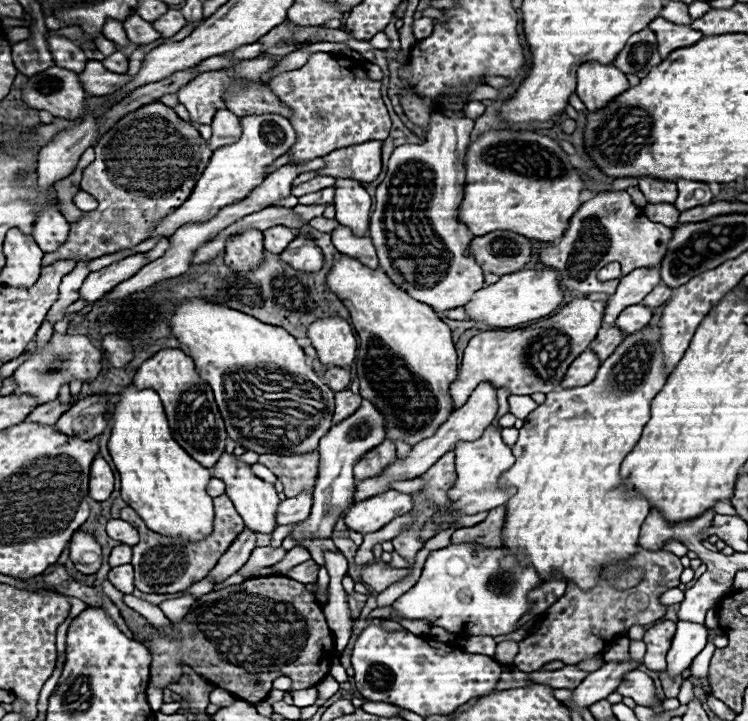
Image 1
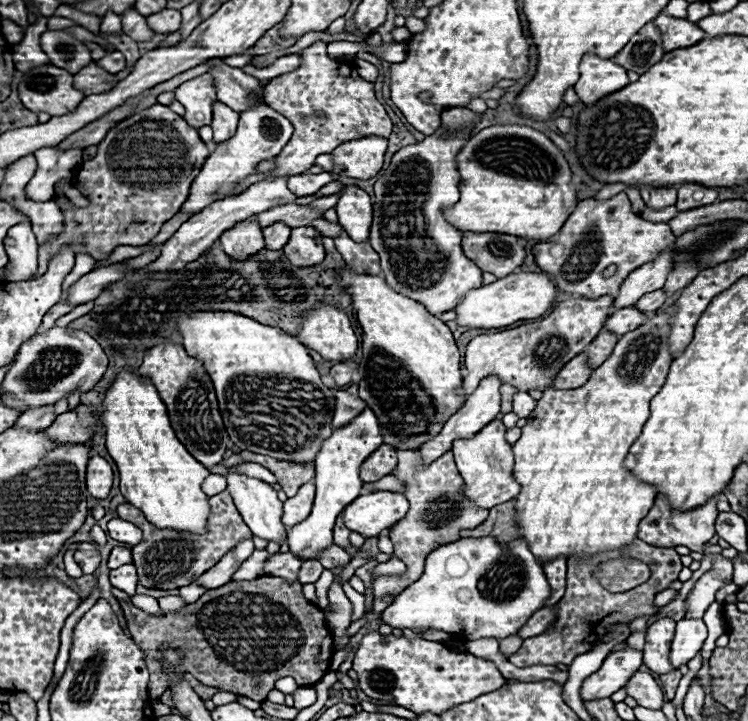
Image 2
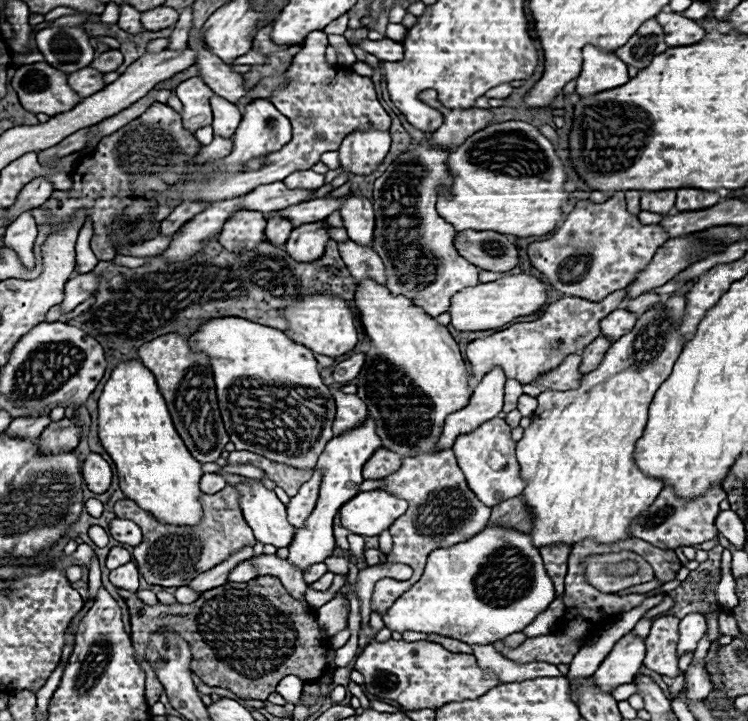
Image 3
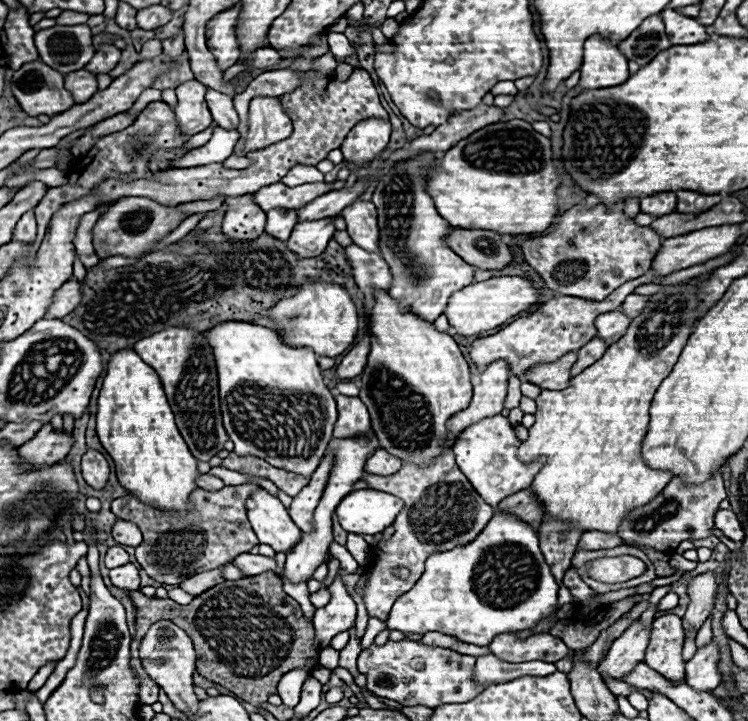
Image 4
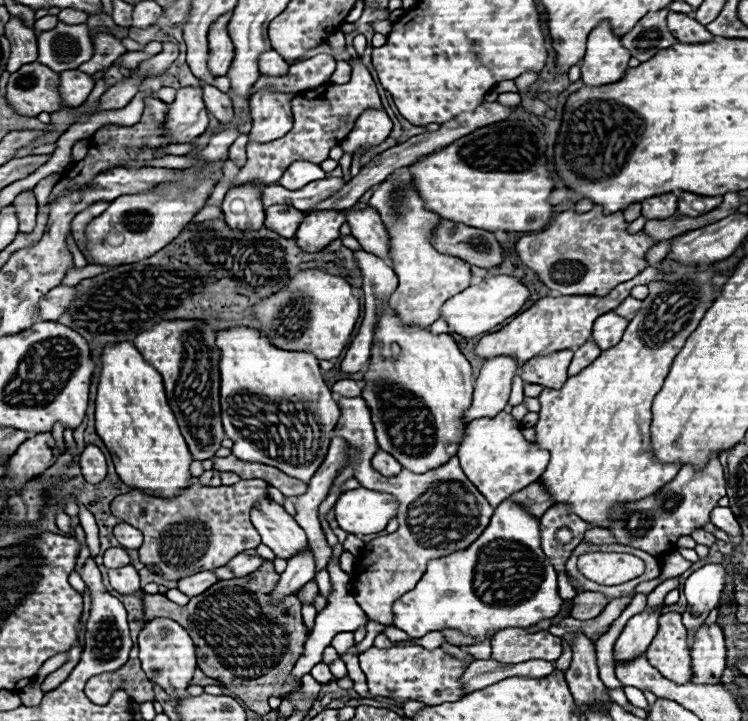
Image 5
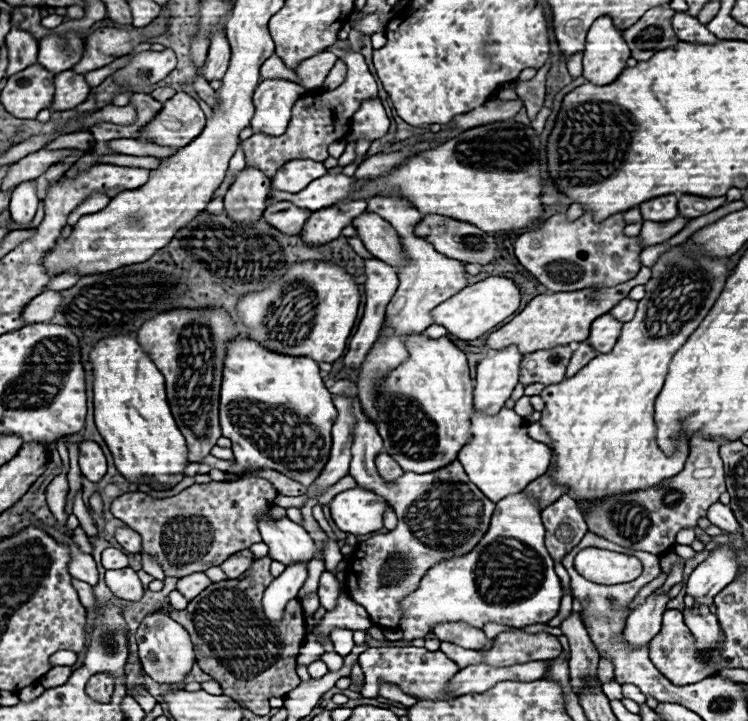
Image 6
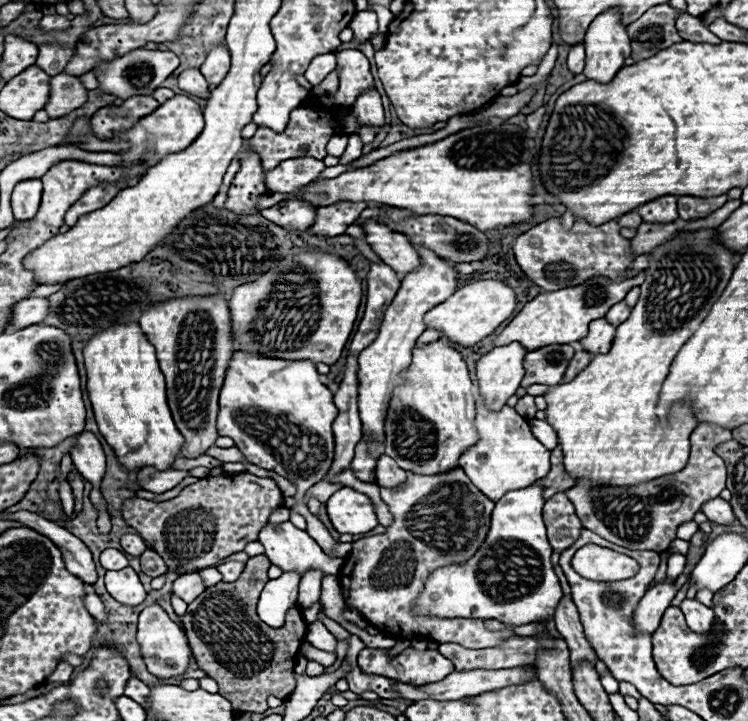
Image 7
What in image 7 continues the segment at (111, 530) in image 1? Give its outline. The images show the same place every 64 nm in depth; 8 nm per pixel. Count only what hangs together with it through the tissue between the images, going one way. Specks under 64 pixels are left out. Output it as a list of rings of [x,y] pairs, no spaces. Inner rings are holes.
[[[124,534],[124,536],[120,538],[120,544],[122,544],[122,550],[124,550],[126,554],[132,554],[132,556],[140,556],[140,554],[146,550],[144,540],[142,540],[138,534]]]

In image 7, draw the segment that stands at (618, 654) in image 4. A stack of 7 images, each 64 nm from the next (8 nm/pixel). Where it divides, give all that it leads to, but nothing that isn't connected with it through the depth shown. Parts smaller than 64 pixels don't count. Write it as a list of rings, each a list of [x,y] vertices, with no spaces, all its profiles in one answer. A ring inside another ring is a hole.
[[[664,580],[644,594],[634,610],[634,630],[644,634],[654,634],[660,626],[660,618],[664,610],[670,606],[670,600],[676,596],[674,582]]]

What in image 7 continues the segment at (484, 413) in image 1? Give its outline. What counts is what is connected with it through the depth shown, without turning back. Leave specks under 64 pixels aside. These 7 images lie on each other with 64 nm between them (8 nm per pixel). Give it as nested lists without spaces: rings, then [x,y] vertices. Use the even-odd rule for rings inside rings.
[[[512,342],[492,348],[478,360],[478,396],[488,410],[500,410],[518,390],[524,374],[524,354],[526,350],[518,342]]]

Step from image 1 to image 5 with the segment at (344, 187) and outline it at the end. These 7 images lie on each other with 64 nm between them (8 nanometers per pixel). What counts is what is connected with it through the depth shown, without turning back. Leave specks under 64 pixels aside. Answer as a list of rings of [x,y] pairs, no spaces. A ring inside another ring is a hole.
[[[366,204],[366,208],[346,210],[344,214],[350,224],[350,234],[360,242],[360,246],[380,258],[388,258],[388,232],[378,212]]]

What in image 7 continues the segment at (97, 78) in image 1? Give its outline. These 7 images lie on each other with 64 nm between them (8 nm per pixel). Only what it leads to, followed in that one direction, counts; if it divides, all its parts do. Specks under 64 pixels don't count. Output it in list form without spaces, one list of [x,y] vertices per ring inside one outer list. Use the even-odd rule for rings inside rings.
[[[56,74],[52,76],[50,82],[50,98],[48,104],[44,106],[44,110],[48,112],[50,118],[58,118],[64,116],[76,108],[80,108],[86,100],[88,100],[88,90],[82,86],[78,76],[70,76],[70,74]]]

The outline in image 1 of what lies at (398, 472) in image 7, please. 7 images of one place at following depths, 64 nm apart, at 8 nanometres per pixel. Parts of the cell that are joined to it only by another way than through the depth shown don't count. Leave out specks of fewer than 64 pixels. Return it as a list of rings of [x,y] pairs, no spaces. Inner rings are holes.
[[[384,440],[370,452],[366,452],[356,464],[354,464],[354,478],[372,478],[374,474],[380,474],[390,462],[394,462],[396,456],[396,446],[390,440]]]

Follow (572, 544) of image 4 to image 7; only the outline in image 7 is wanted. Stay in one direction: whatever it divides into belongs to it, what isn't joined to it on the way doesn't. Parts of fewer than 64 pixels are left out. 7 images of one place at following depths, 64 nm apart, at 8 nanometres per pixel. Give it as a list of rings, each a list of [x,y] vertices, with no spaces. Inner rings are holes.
[[[556,494],[556,498],[550,498],[544,504],[542,516],[548,528],[548,542],[558,554],[570,548],[584,528],[582,522],[576,518],[574,504],[566,498],[566,494]]]

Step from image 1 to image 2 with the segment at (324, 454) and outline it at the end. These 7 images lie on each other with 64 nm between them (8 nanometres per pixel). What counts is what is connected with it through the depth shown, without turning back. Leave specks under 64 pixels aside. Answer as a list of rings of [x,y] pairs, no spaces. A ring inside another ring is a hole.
[[[366,406],[362,414],[358,414],[352,422],[348,422],[342,428],[336,428],[330,438],[322,442],[320,452],[316,454],[316,498],[314,498],[314,508],[312,514],[300,522],[298,526],[288,530],[286,542],[290,544],[290,552],[302,556],[304,560],[316,558],[316,554],[332,544],[332,528],[336,518],[342,514],[342,510],[354,502],[354,498],[360,496],[362,480],[358,474],[360,462],[366,460],[378,446],[382,444],[380,436],[380,424],[376,414]]]

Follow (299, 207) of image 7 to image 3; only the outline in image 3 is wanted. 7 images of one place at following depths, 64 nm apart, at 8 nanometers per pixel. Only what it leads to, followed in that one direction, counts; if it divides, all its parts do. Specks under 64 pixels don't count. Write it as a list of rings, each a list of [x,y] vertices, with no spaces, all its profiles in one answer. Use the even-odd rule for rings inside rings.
[[[270,218],[268,226],[266,226],[266,240],[272,242],[274,246],[282,246],[286,244],[286,238],[290,236],[294,226],[290,226],[290,222],[286,222],[284,218]]]

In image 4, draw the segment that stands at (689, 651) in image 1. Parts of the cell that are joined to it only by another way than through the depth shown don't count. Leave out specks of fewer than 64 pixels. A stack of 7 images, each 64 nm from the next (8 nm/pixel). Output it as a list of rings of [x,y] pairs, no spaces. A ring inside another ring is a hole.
[[[714,572],[700,574],[690,582],[690,586],[688,586],[690,606],[682,618],[684,632],[688,632],[690,628],[696,628],[696,632],[698,632],[702,628],[702,624],[706,622],[706,618],[712,610],[716,592],[718,592],[718,582],[716,582]]]

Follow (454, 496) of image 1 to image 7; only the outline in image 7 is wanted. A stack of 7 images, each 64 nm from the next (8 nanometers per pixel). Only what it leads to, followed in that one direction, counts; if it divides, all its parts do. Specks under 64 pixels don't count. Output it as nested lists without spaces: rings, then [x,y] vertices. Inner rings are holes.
[[[478,402],[474,426],[478,430],[478,442],[462,454],[460,466],[474,486],[478,486],[490,500],[498,502],[506,492],[526,488],[550,470],[550,450],[532,436],[528,420],[516,414],[514,408],[504,406],[502,410],[492,412]]]

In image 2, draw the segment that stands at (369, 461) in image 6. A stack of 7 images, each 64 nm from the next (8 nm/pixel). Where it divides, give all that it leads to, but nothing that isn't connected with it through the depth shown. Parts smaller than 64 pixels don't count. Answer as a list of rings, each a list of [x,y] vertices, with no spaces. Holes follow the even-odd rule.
[[[336,390],[334,394],[336,394],[336,410],[332,418],[332,428],[338,428],[350,422],[350,418],[356,418],[364,410],[366,402],[362,402],[362,398],[350,394],[348,390]],[[398,450],[398,465],[393,475],[406,482],[404,496],[410,502],[408,514],[398,520],[398,524],[392,528],[390,538],[396,548],[396,556],[408,566],[406,574],[402,576],[379,576],[372,582],[374,596],[386,596],[386,594],[400,594],[406,586],[416,582],[424,570],[424,558],[428,552],[432,552],[436,542],[450,544],[458,540],[458,530],[472,530],[474,526],[482,524],[486,520],[488,510],[476,508],[470,504],[468,498],[462,498],[462,476],[456,470],[452,452],[446,452],[438,460],[434,460],[426,470],[414,470],[422,460],[412,450]]]

